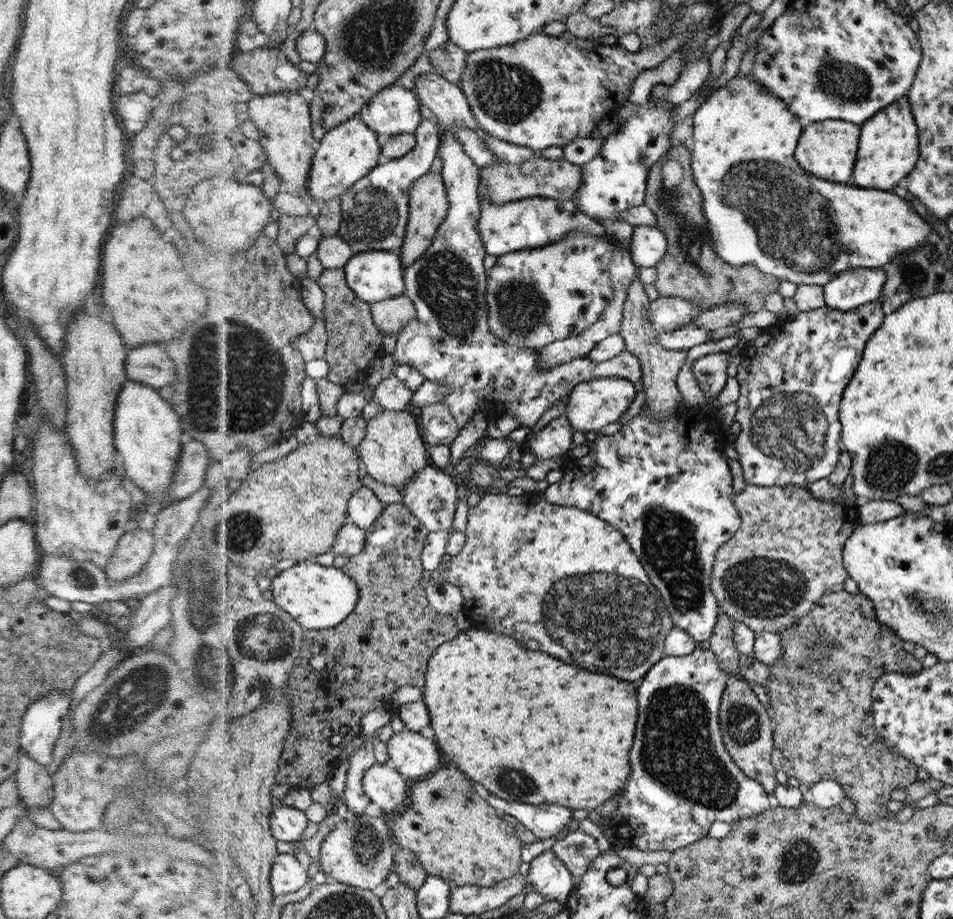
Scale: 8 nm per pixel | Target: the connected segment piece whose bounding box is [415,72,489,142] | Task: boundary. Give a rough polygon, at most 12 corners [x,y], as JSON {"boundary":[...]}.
{"boundary":[[437,72],[419,77],[416,93],[444,126],[487,138],[465,90]]}

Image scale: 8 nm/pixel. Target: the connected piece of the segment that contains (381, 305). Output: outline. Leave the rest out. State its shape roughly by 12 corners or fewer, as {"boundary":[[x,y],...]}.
{"boundary":[[407,294],[371,303],[375,323],[399,336],[419,318]]}

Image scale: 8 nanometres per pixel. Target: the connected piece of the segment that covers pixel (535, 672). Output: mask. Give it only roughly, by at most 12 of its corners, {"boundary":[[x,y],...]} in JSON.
{"boundary":[[466,629],[430,659],[446,761],[599,810],[634,684]]}

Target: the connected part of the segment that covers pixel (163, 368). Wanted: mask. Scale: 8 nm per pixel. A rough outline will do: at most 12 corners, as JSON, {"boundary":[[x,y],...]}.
{"boundary":[[156,344],[127,350],[128,379],[156,390],[172,384],[177,368]]}

